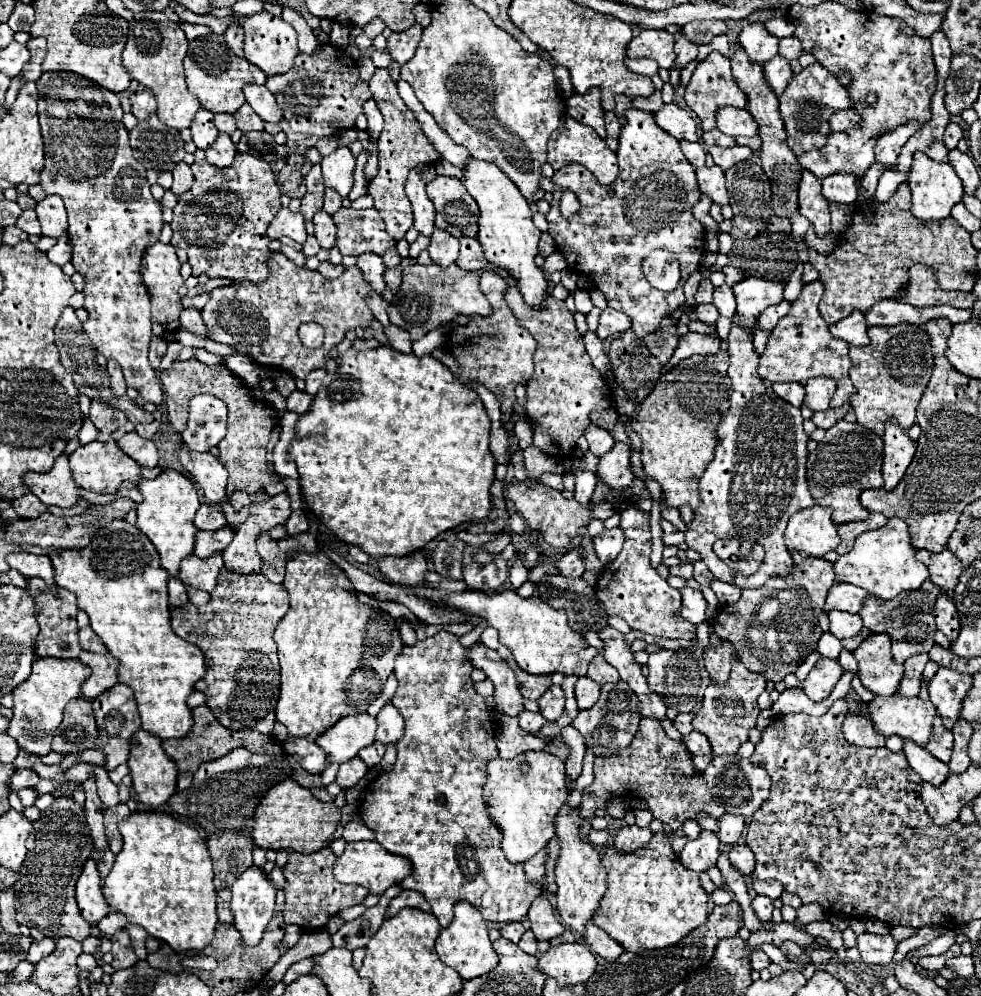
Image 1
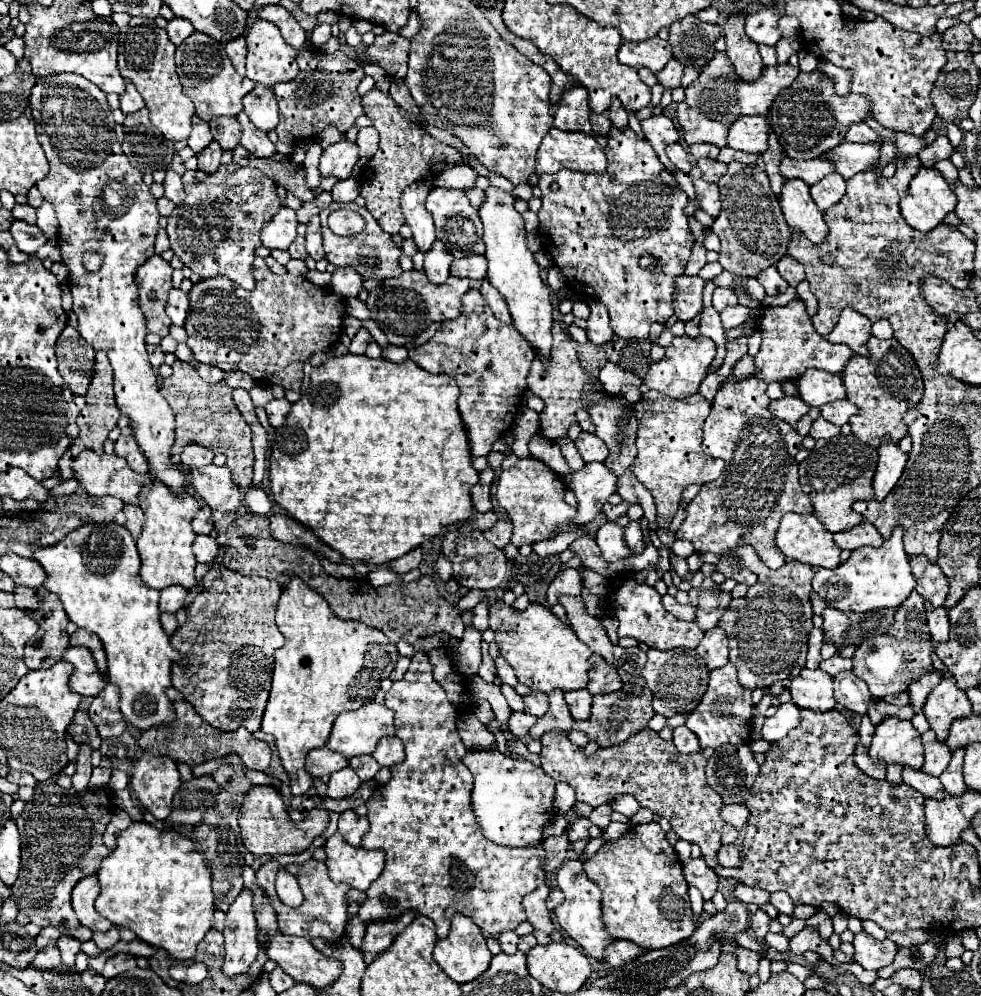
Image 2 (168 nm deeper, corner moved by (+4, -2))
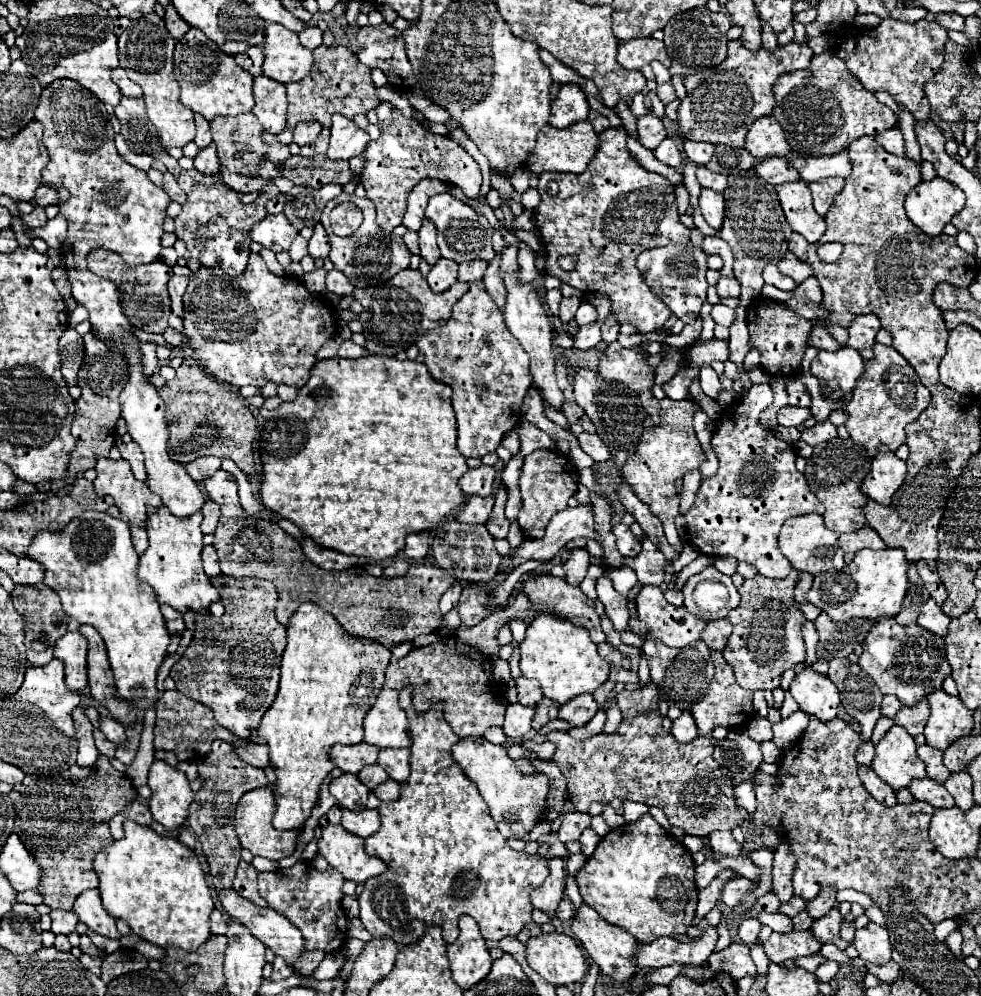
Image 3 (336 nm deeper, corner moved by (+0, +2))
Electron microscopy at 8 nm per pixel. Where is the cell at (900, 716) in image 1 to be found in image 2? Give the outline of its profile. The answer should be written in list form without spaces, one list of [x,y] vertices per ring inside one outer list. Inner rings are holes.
[[[885,718],[875,726],[873,742],[869,746],[873,760],[899,762],[903,766],[921,768],[923,766],[923,744],[921,734],[911,724],[911,720]]]

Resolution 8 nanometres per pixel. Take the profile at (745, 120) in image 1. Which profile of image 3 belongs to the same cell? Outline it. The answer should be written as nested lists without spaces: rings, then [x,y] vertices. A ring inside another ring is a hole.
[[[763,116],[753,122],[751,130],[747,132],[747,146],[745,150],[755,158],[785,158],[791,152],[789,142],[785,140],[783,128],[773,116]]]

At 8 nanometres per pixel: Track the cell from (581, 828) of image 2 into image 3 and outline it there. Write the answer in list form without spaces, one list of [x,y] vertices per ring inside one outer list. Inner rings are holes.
[[[587,828],[583,834],[581,834],[581,838],[579,838],[579,842],[581,842],[581,854],[583,856],[587,856],[587,858],[591,858],[593,856],[593,850],[597,848],[597,844],[599,844],[599,836],[591,830],[591,828]]]

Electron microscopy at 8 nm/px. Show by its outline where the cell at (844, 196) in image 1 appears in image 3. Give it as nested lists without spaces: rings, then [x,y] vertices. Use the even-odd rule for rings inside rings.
[[[823,178],[819,182],[809,184],[809,190],[813,194],[813,204],[815,204],[815,212],[819,212],[819,216],[825,216],[829,206],[835,202],[835,196],[841,192],[843,188],[843,178]]]

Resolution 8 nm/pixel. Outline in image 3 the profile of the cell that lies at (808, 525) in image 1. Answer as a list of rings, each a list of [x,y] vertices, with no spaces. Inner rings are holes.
[[[805,514],[797,518],[789,518],[779,534],[779,548],[783,556],[793,564],[795,570],[799,572],[809,572],[809,574],[821,574],[827,570],[841,570],[845,566],[843,562],[843,550],[837,544],[837,534],[827,530],[823,524],[823,518],[819,514]]]

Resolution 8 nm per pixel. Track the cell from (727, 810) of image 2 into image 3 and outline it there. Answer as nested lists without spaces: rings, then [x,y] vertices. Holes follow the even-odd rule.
[[[747,778],[739,786],[735,786],[735,802],[743,806],[749,814],[755,812],[757,800],[755,800],[755,788],[753,788],[753,778]]]

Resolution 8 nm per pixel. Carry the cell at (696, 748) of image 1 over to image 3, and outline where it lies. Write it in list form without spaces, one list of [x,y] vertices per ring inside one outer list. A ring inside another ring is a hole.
[[[685,710],[685,712],[683,712],[683,714],[673,722],[671,734],[673,734],[679,742],[691,742],[691,740],[697,736],[695,720],[691,718],[691,712]]]

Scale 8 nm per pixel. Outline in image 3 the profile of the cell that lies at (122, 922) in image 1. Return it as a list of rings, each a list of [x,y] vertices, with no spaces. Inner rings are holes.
[[[87,930],[87,936],[91,938],[91,942],[97,946],[97,950],[105,952],[105,954],[111,954],[115,950],[119,950],[119,940],[109,940],[109,938],[103,938],[101,934],[95,934],[93,930]]]

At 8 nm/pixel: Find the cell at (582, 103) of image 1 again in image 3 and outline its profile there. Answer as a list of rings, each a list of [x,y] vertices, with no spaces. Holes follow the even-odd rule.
[[[563,84],[557,98],[551,102],[549,124],[555,128],[567,128],[579,120],[587,120],[589,102],[577,84]]]

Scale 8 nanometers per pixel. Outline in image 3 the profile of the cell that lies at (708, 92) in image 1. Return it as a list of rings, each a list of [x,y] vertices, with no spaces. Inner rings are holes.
[[[729,42],[729,56],[715,70],[705,70],[703,74],[691,74],[683,78],[687,96],[679,106],[679,124],[687,140],[699,140],[709,144],[727,144],[735,148],[745,148],[745,136],[751,122],[773,112],[773,82],[783,72],[803,70],[811,62],[811,48],[807,42],[789,42],[777,46],[773,52],[757,50],[751,54],[743,42]]]

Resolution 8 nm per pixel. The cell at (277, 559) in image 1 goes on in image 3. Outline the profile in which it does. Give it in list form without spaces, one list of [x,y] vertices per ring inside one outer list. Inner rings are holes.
[[[217,470],[209,480],[205,480],[205,490],[221,508],[221,518],[213,540],[213,548],[219,554],[221,572],[233,578],[271,580],[279,592],[275,616],[285,628],[289,626],[291,614],[295,614],[303,602],[315,602],[327,610],[351,636],[377,640],[389,650],[411,642],[419,634],[429,634],[439,628],[439,598],[447,588],[457,584],[457,578],[451,578],[445,570],[439,570],[437,566],[411,564],[405,576],[397,578],[371,578],[357,566],[345,572],[327,572],[307,560],[301,546],[277,524],[249,516],[243,510],[237,496],[237,480],[229,472]]]

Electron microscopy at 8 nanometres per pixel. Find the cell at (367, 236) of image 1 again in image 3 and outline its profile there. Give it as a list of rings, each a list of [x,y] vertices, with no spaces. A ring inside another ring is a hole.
[[[339,194],[337,198],[329,201],[325,206],[320,222],[327,230],[329,238],[331,238],[331,254],[329,260],[335,264],[335,268],[339,272],[343,272],[347,276],[347,280],[355,286],[355,288],[367,288],[367,286],[379,286],[387,280],[391,280],[399,270],[409,268],[409,250],[403,244],[401,236],[395,236],[391,232],[385,232],[381,226],[377,226],[375,222],[375,204],[369,198],[357,198],[355,194]],[[339,202],[353,202],[361,208],[363,212],[363,224],[357,228],[357,232],[349,238],[339,238],[333,234],[329,222],[329,214],[331,210],[339,204]]]

